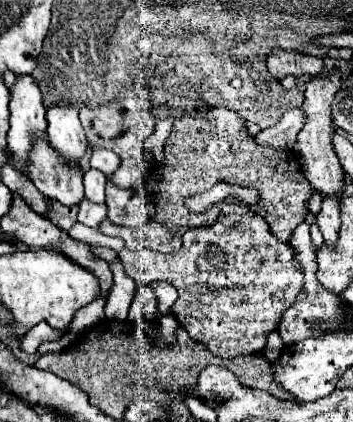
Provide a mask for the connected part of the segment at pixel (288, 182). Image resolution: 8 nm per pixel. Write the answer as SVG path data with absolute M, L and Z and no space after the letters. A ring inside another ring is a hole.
M224 106L210 108L206 116L186 116L174 120L172 132L164 146L164 160L154 166L154 172L162 176L162 180L154 186L152 192L136 191L138 195L146 197L148 214L152 220L180 228L214 224L220 210L216 204L204 212L192 212L186 208L186 198L210 190L218 180L226 180L238 186L256 188L260 192L260 202L256 206L250 206L250 210L254 210L268 222L272 234L280 242L290 240L294 228L306 220L312 186L306 182L292 150L258 146L254 138L246 134L242 122L244 120L240 116ZM212 110L222 110L218 112L222 116L212 116Z

